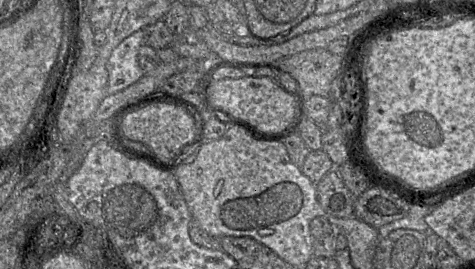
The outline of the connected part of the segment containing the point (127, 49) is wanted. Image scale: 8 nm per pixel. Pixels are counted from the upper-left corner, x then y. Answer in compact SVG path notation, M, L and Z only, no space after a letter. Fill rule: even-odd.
M143 29L124 39L111 53L107 62L107 94L115 94L144 76L138 63L138 52L144 44Z

